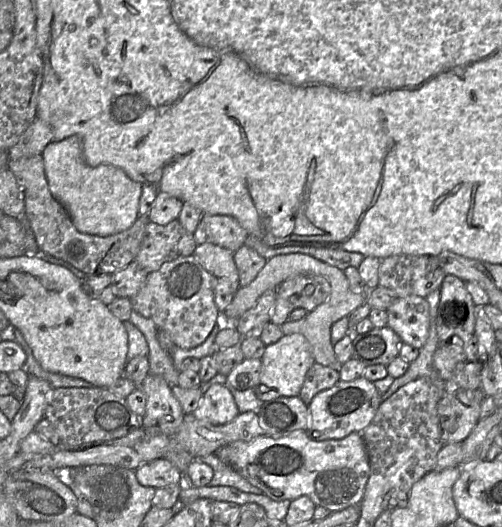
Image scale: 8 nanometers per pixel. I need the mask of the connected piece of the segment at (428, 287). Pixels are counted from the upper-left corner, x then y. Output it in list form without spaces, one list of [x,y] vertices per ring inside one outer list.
[[[392,255],[381,260],[378,285],[394,291],[397,297],[417,295],[426,298],[435,289],[440,289],[446,276],[432,255]]]

